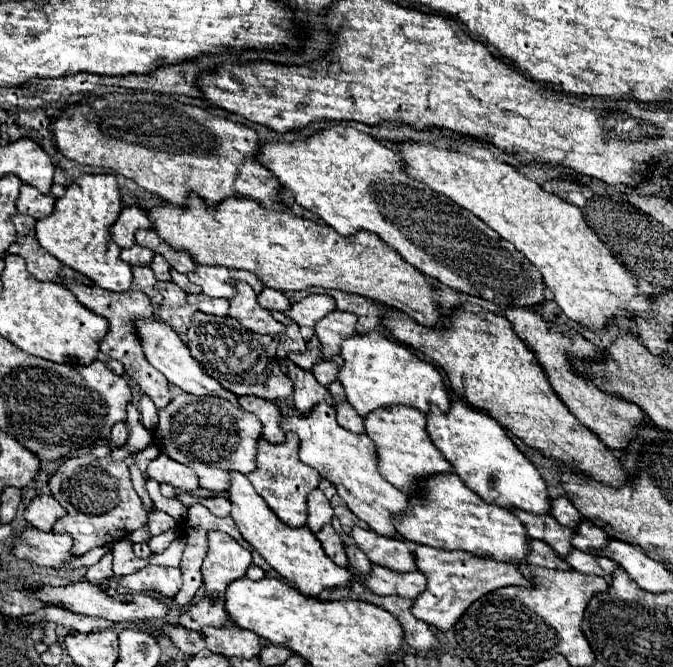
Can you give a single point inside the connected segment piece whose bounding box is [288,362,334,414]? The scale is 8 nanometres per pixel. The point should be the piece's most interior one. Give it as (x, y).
(307, 392)

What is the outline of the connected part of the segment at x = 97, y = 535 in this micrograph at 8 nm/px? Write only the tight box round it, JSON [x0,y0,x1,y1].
[50,456,148,556]

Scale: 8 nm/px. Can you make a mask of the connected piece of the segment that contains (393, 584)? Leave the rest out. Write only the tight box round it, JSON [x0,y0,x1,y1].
[364,566,426,600]

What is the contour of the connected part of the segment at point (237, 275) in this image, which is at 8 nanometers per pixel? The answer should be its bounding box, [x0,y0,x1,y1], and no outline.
[186,264,264,298]

